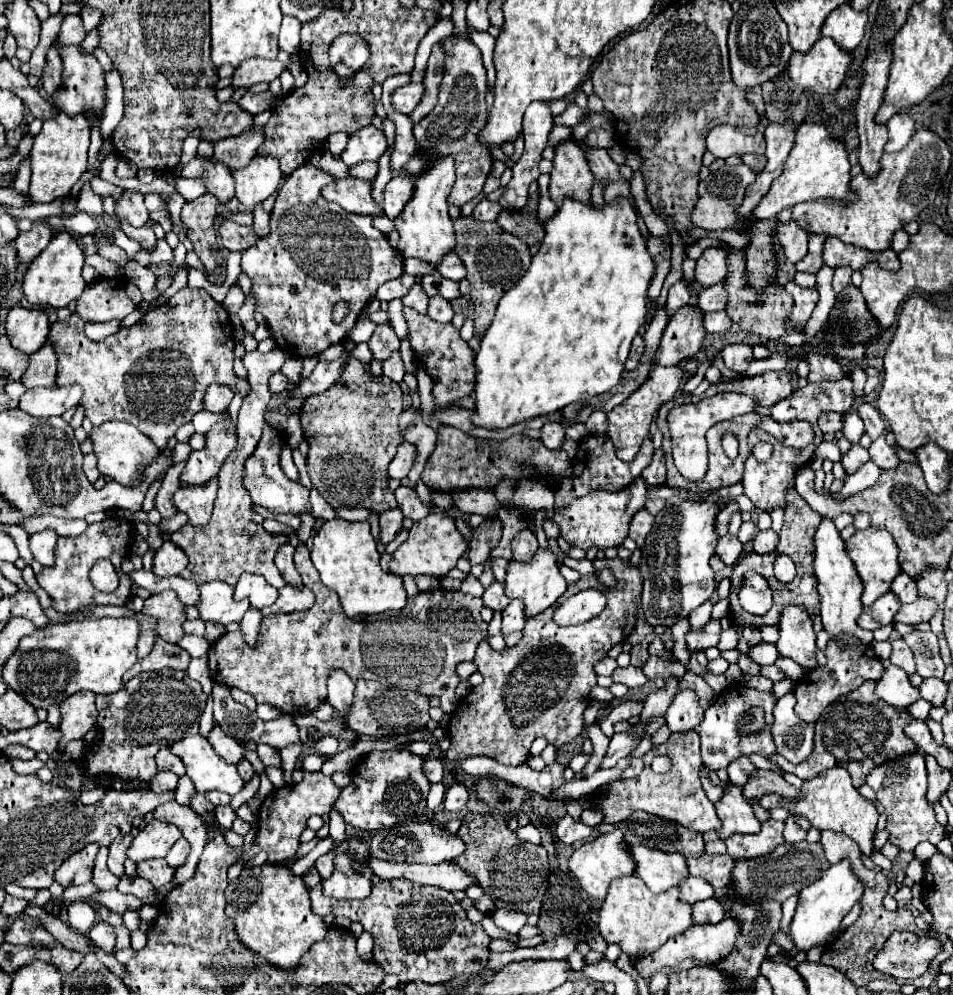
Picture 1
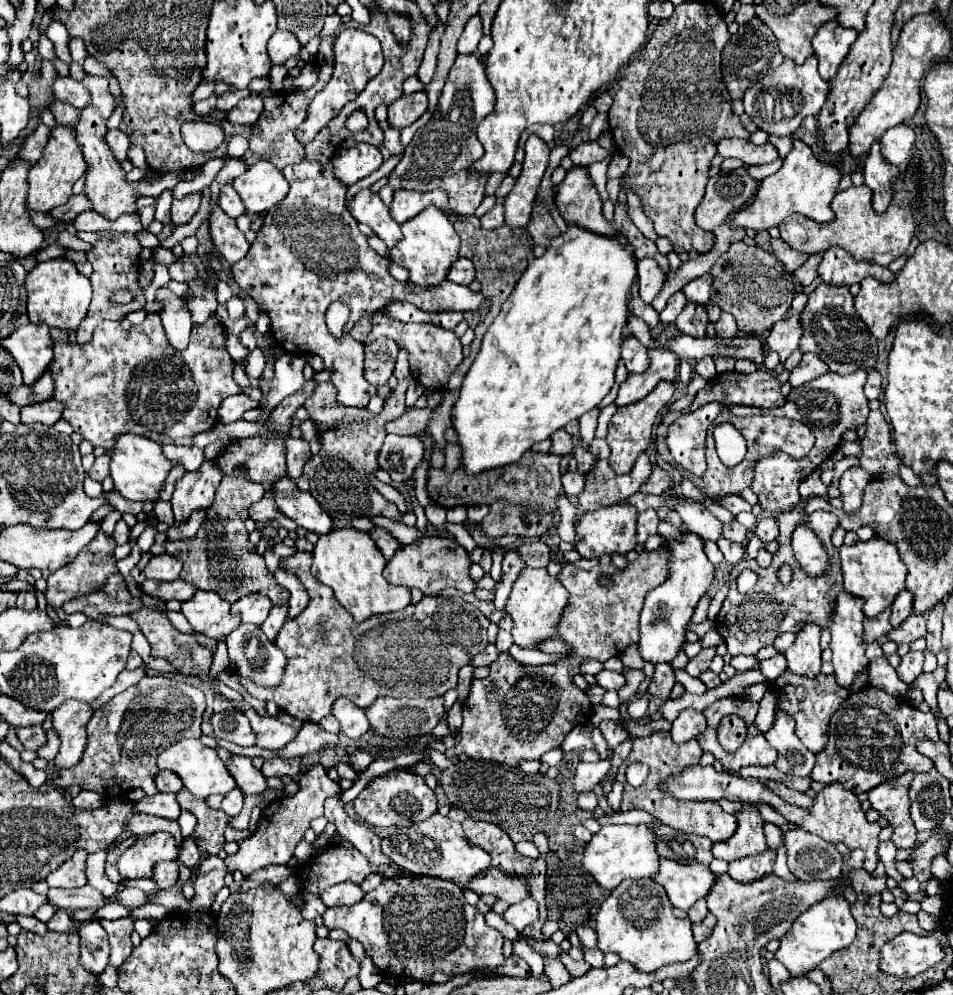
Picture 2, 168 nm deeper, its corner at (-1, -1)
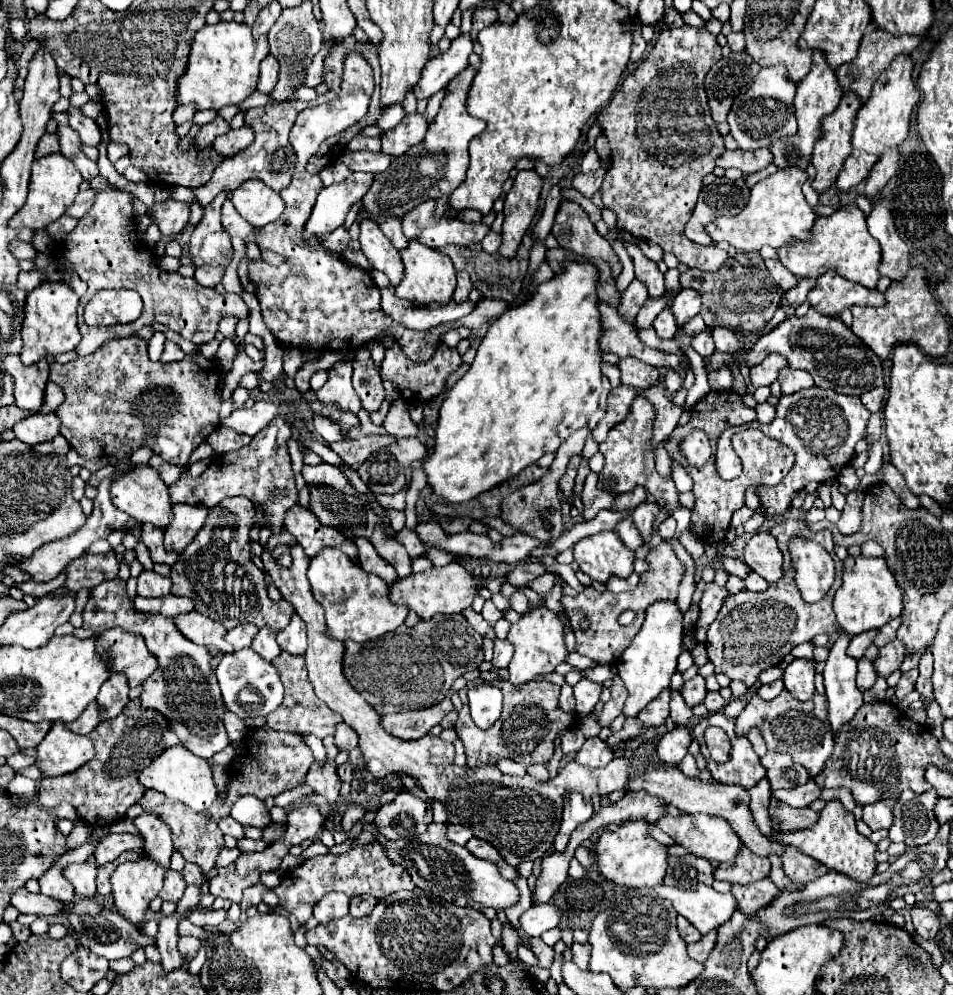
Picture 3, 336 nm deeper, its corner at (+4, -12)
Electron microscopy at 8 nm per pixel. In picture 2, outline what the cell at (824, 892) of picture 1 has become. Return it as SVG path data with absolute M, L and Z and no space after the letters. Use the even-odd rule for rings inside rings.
M834 894L810 906L804 914L800 914L794 920L790 932L780 940L780 948L774 952L774 958L788 968L792 978L800 978L806 976L810 970L818 968L818 964L836 950L848 948L854 936L856 936L856 922L850 914L850 906L846 898L842 898L842 894Z

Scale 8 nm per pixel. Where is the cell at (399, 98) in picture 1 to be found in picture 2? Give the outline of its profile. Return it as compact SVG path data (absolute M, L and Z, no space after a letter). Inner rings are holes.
M416 92L410 96L398 98L398 102L388 106L388 124L390 128L402 130L416 122L428 108L428 98L426 92Z

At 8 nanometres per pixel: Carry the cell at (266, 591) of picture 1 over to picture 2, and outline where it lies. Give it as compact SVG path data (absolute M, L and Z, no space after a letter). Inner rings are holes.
M250 594L250 596L240 598L238 602L234 602L232 614L240 614L240 618L242 618L244 624L260 626L268 618L270 608L272 608L272 602L266 596Z

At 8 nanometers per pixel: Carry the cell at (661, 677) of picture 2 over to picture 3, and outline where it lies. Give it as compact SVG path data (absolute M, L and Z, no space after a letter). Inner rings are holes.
M665 689L665 693L661 693L661 697L655 697L637 717L647 727L659 727L659 725L663 725L665 719L669 717L669 699L671 699L671 691Z

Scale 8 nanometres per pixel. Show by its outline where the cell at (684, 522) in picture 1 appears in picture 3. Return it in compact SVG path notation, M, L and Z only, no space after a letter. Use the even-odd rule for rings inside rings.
M655 601L645 611L641 631L635 635L631 645L625 649L617 663L617 671L629 689L623 713L635 717L651 699L655 699L665 687L669 687L673 673L677 671L677 657L683 643L683 613L675 601Z

